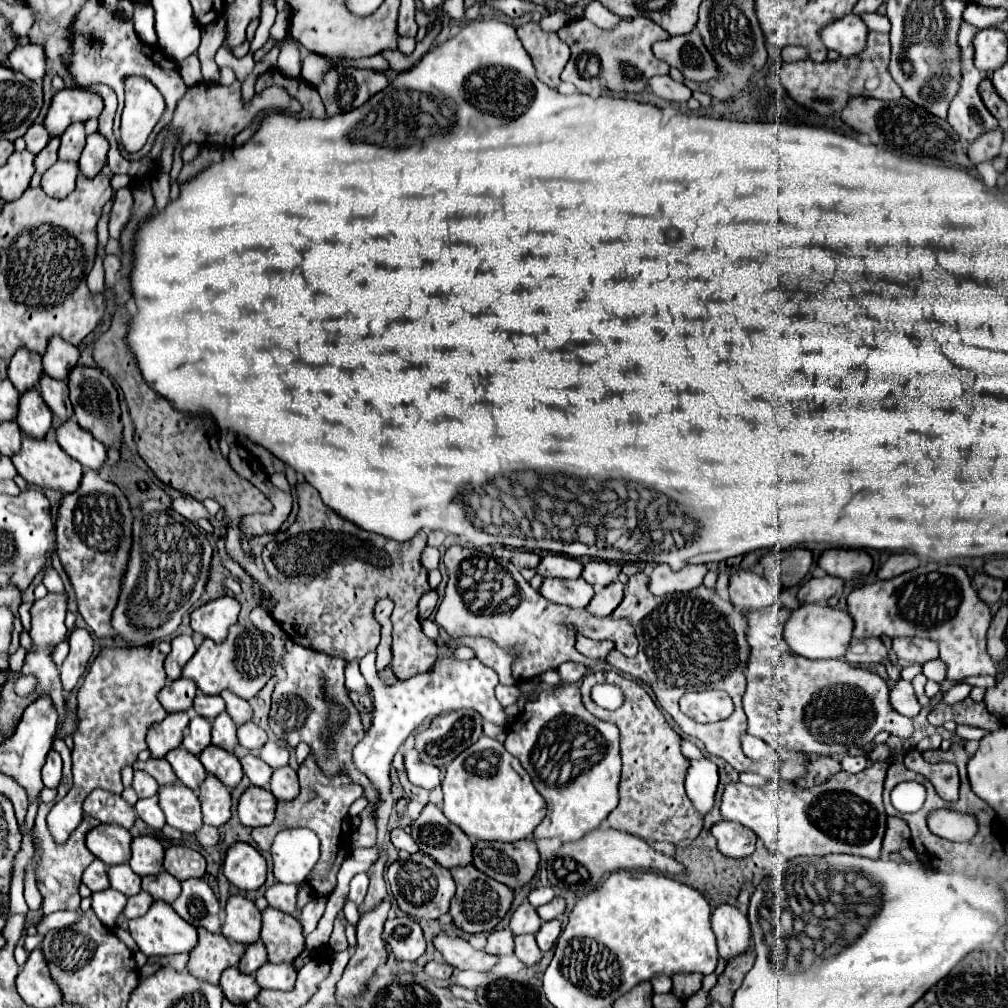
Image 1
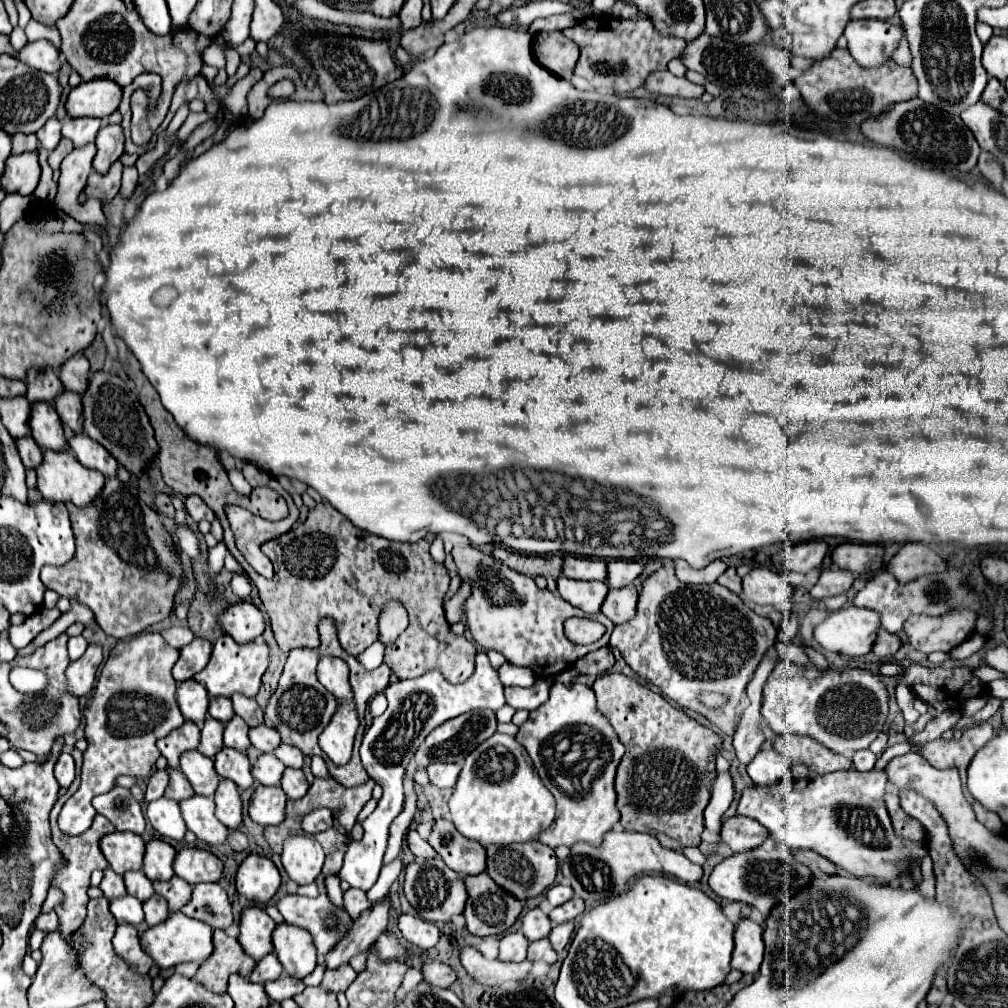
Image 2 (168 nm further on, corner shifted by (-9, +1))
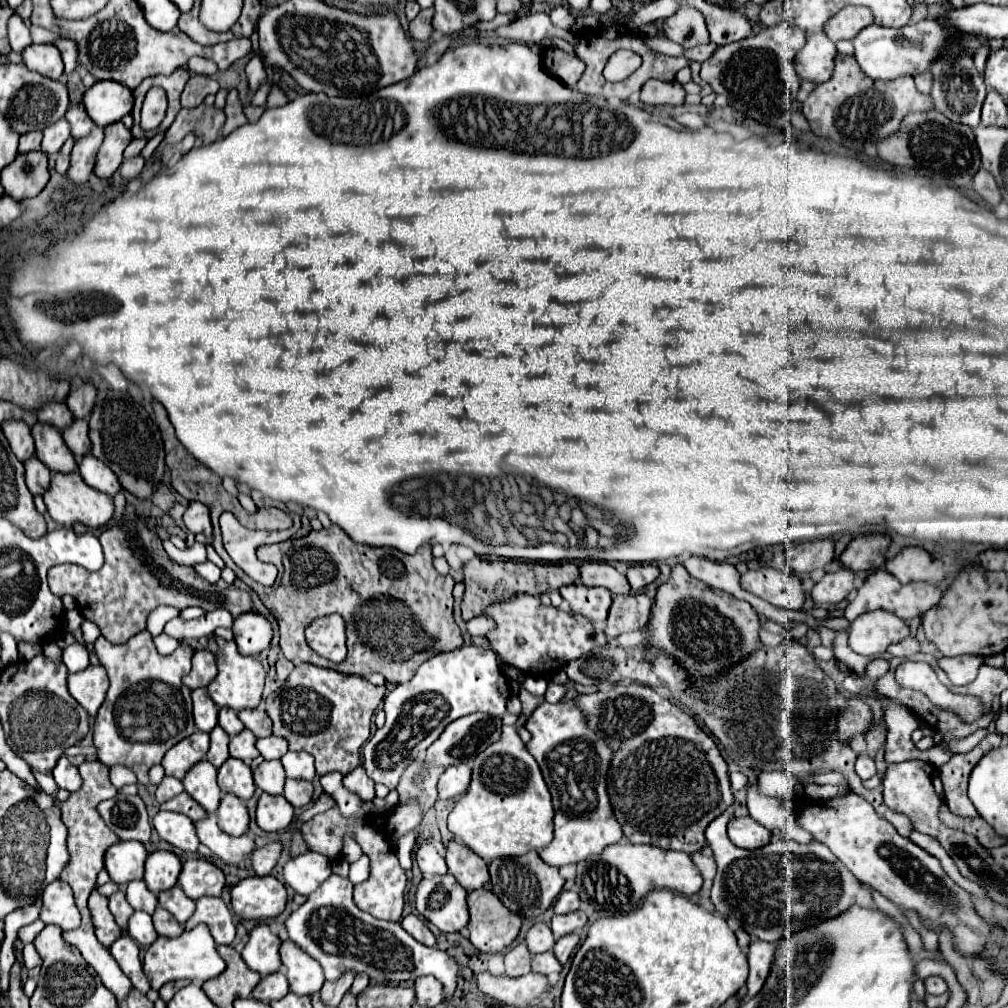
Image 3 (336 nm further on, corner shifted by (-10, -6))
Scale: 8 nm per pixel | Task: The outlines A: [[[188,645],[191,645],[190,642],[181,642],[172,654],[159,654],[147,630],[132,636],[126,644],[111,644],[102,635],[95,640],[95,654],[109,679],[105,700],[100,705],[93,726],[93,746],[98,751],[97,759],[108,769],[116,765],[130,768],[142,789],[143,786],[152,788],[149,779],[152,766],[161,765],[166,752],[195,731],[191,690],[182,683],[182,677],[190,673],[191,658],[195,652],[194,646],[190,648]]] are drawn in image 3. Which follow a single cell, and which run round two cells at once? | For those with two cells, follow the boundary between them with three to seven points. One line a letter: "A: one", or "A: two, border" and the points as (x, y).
A: one

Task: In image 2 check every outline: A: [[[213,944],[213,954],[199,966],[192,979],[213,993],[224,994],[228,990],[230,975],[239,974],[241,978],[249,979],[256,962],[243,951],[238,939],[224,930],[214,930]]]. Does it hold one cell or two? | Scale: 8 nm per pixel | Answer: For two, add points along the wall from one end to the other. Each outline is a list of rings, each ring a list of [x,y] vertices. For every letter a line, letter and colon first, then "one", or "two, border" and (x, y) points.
A: one

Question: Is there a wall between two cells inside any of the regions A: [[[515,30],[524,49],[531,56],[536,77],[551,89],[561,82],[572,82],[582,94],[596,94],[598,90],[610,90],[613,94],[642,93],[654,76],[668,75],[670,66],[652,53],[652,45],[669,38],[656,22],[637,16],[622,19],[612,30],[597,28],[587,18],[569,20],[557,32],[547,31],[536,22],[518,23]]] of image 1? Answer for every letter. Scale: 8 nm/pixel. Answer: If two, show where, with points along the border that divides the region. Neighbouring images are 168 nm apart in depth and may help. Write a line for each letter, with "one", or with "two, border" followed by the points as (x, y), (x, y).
A: two, border (557, 32), (557, 35), (570, 51), (562, 71)

